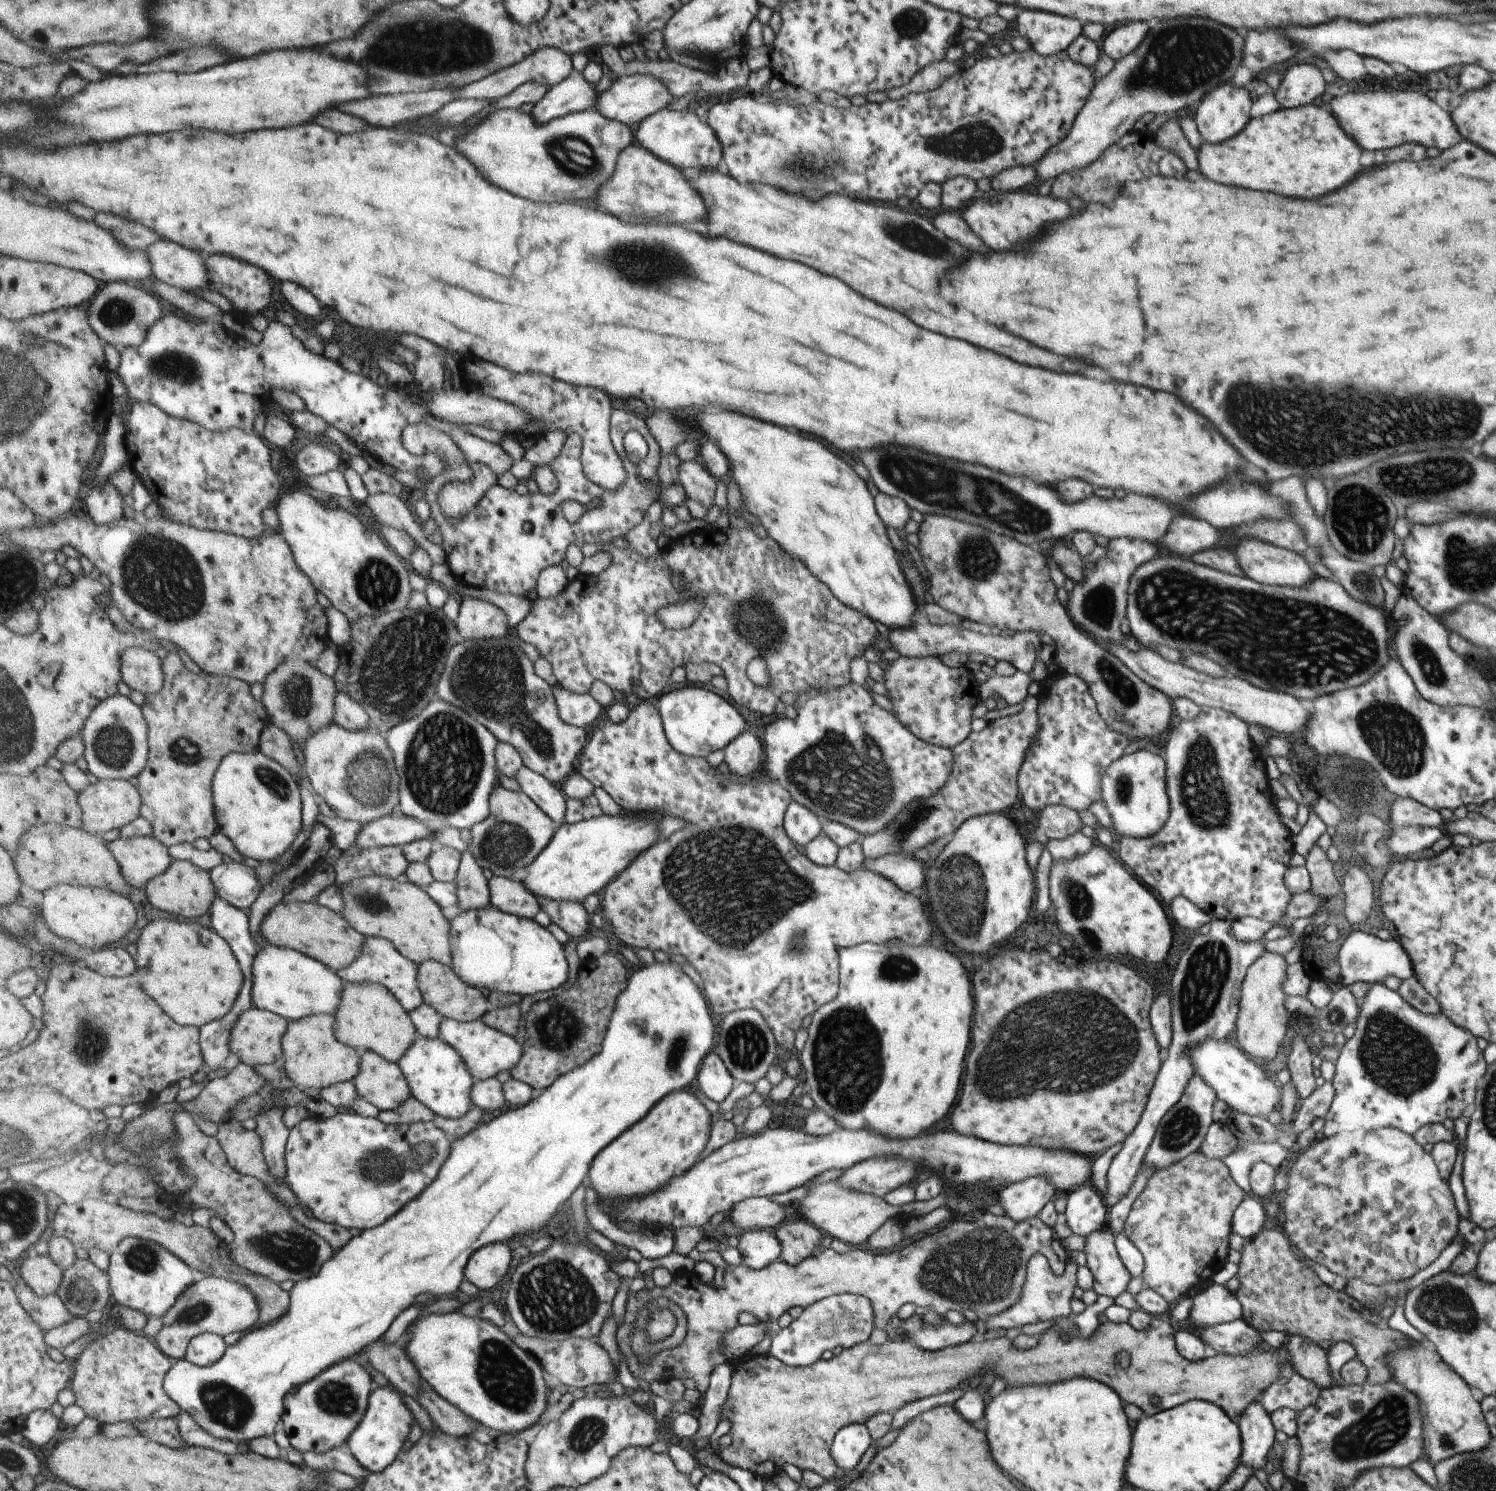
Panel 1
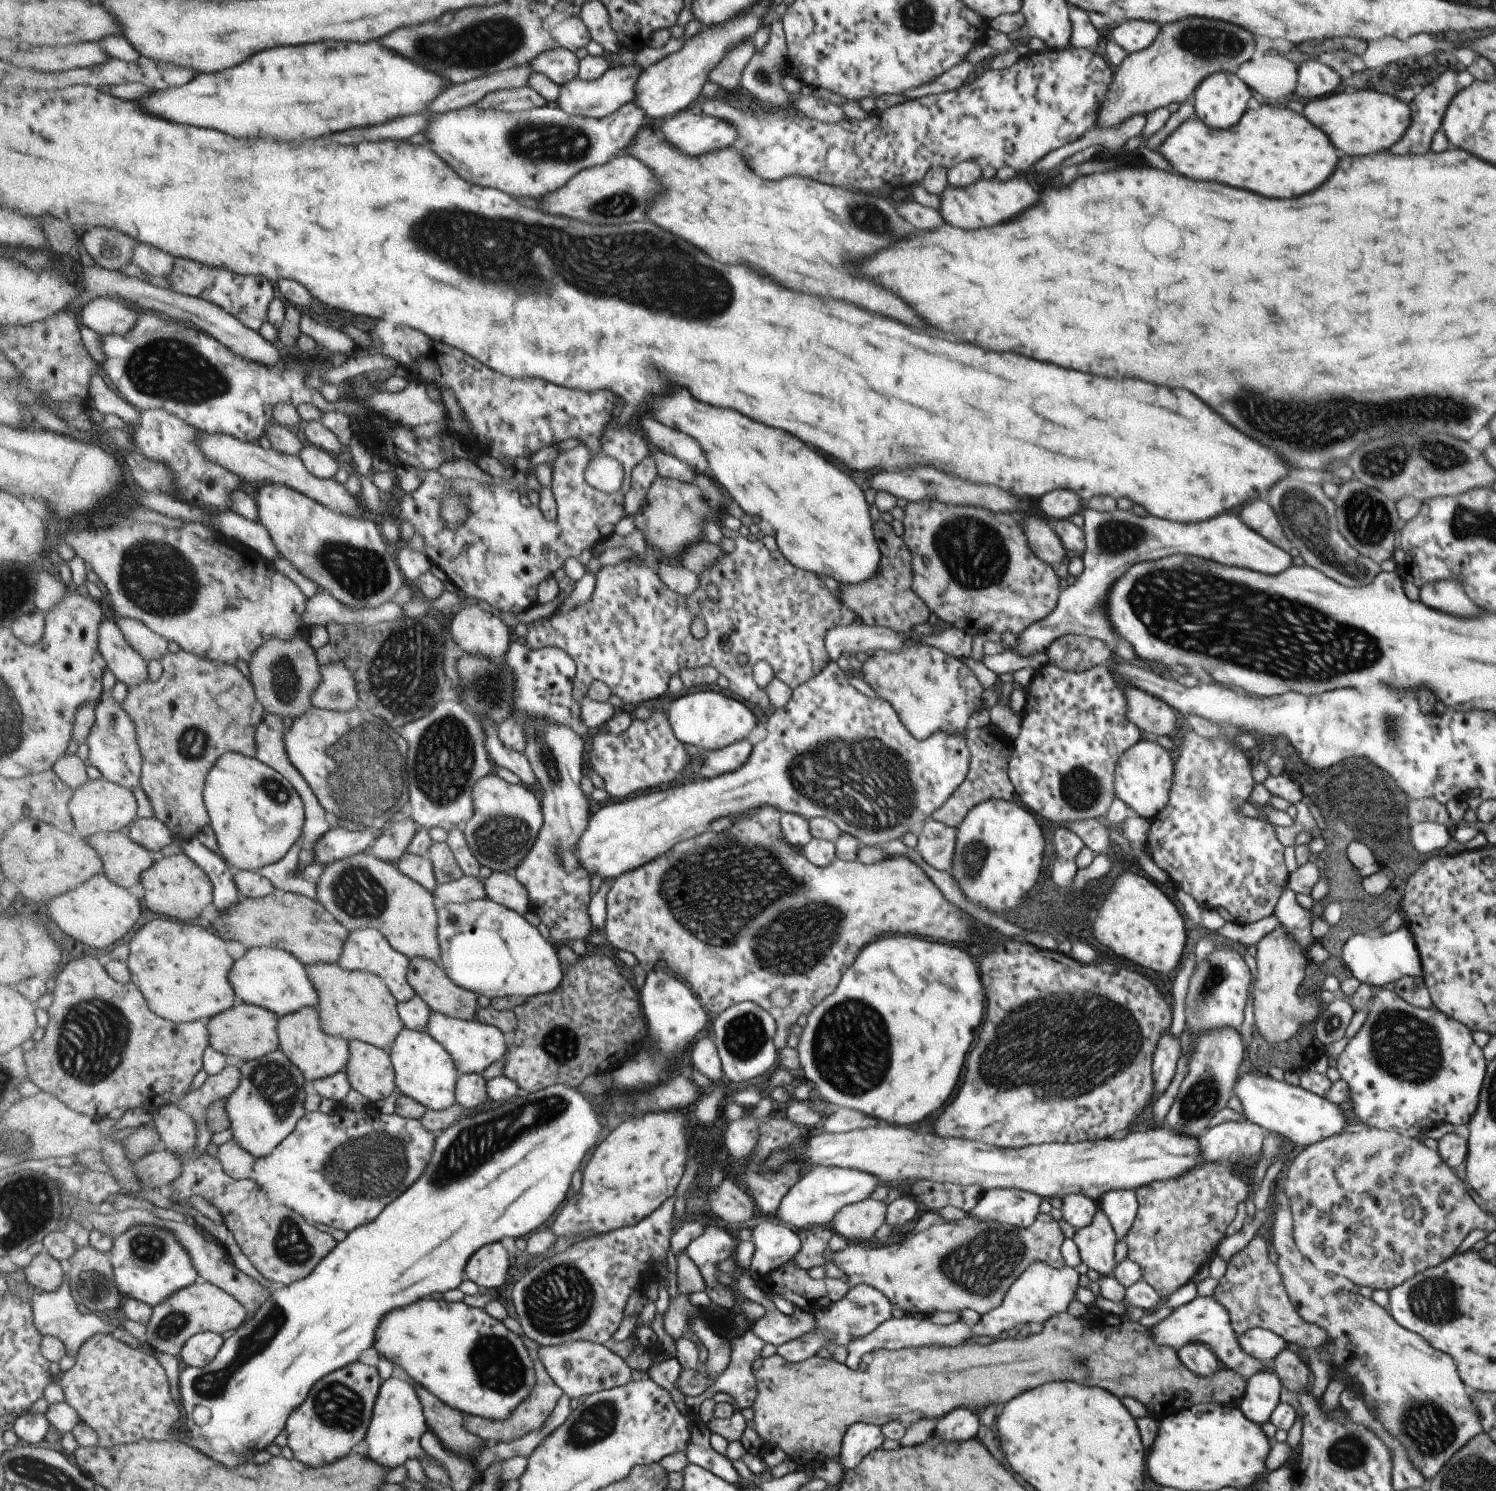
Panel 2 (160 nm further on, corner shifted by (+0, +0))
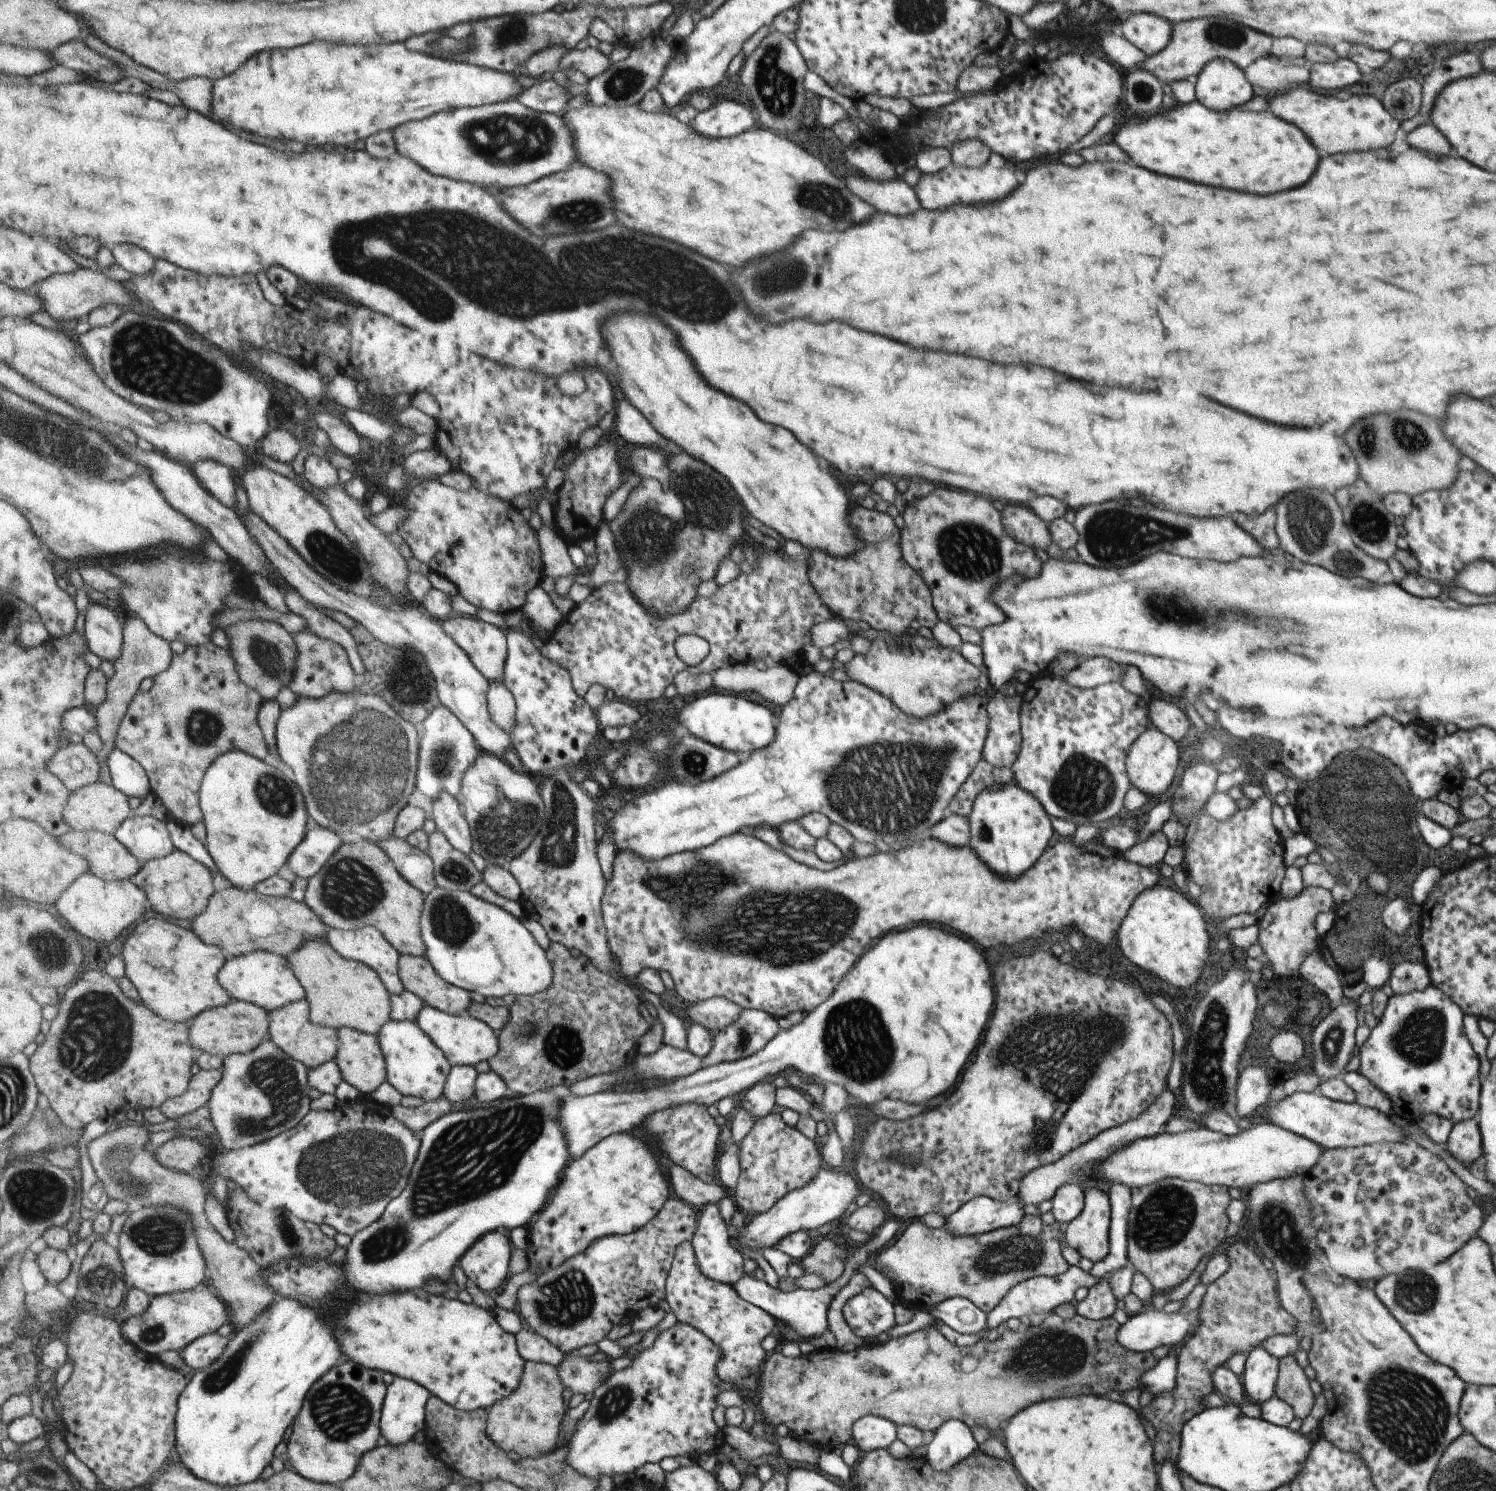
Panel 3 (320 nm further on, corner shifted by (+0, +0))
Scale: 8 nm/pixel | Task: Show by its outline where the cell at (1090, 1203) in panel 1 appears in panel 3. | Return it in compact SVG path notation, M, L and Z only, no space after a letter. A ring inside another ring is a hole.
M1065 1183L1059 1186L1050 1198L1049 1208L1053 1218L1058 1223L1069 1222L1075 1218L1083 1206L1083 1189L1080 1186Z

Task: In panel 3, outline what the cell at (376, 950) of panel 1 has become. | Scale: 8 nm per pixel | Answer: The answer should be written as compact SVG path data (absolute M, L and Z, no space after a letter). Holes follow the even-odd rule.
M374 926L353 930L329 928L325 938L344 957L364 962L374 968L392 995L401 994L406 989L398 971L402 954L378 928Z

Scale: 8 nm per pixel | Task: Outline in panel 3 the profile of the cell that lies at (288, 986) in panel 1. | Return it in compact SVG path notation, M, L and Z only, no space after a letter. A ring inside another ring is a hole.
M253 951L226 960L218 972L218 981L233 999L255 1003L269 1012L287 1003L306 998L306 988L294 973L286 957L269 951Z

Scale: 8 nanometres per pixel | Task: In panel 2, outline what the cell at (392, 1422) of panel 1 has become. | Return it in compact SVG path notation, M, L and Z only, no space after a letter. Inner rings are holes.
M389 1378L383 1382L374 1408L374 1418L365 1440L368 1444L367 1454L389 1468L397 1468L411 1458L426 1457L427 1460L444 1469L443 1464L429 1456L421 1446L421 1438L427 1430L430 1428L416 1386L407 1380L401 1380L401 1378Z

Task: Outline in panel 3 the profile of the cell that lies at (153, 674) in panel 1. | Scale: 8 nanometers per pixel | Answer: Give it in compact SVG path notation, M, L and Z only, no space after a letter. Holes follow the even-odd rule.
M91 602L85 613L85 636L88 648L102 660L115 662L124 643L124 621L114 610Z

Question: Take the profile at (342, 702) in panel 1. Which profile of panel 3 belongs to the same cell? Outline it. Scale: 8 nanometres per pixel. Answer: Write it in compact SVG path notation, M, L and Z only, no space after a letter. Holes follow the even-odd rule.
M303 629L292 635L298 653L290 687L296 695L318 699L327 696L333 691L351 692L359 690L361 680L356 672L353 672L349 656L347 656L347 652L345 652L345 648L341 644L333 642L333 639L319 636L309 629Z

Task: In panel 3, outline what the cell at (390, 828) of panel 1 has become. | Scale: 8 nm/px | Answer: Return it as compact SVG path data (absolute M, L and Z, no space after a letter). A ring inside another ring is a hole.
M320 826L309 831L303 842L298 844L291 853L288 867L295 876L309 880L347 841L334 830Z

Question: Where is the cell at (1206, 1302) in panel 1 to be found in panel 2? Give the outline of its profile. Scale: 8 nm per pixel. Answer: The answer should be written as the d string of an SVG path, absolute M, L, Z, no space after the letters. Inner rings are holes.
M1195 1297L1190 1302L1174 1308L1169 1316L1148 1328L1150 1338L1155 1344L1180 1349L1187 1343L1201 1343L1207 1346L1223 1367L1235 1371L1246 1379L1259 1369L1273 1371L1270 1362L1259 1361L1240 1349L1238 1338L1232 1332L1225 1309L1210 1297Z

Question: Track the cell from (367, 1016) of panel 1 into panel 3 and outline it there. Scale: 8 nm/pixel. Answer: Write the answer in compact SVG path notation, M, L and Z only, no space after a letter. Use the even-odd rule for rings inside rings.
M327 939L305 941L303 946L288 954L286 959L306 988L306 998L310 1002L310 1017L315 1023L336 1029L351 1027L377 1035L382 1026L392 1019L392 994L387 990L379 973L364 962L344 957Z

